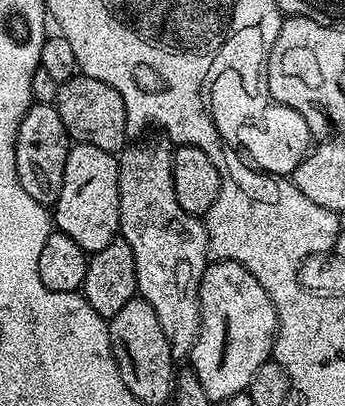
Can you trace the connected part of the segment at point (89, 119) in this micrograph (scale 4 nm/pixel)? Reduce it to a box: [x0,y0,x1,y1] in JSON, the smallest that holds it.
[57,73,127,153]

